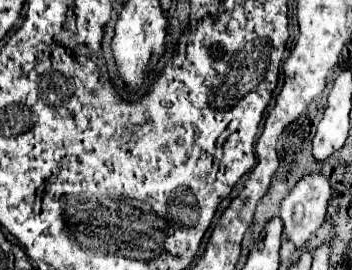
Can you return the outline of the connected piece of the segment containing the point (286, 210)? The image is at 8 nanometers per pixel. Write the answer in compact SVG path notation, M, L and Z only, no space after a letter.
M323 172L305 174L281 202L281 220L289 240L301 248L323 224L331 198L329 178Z

